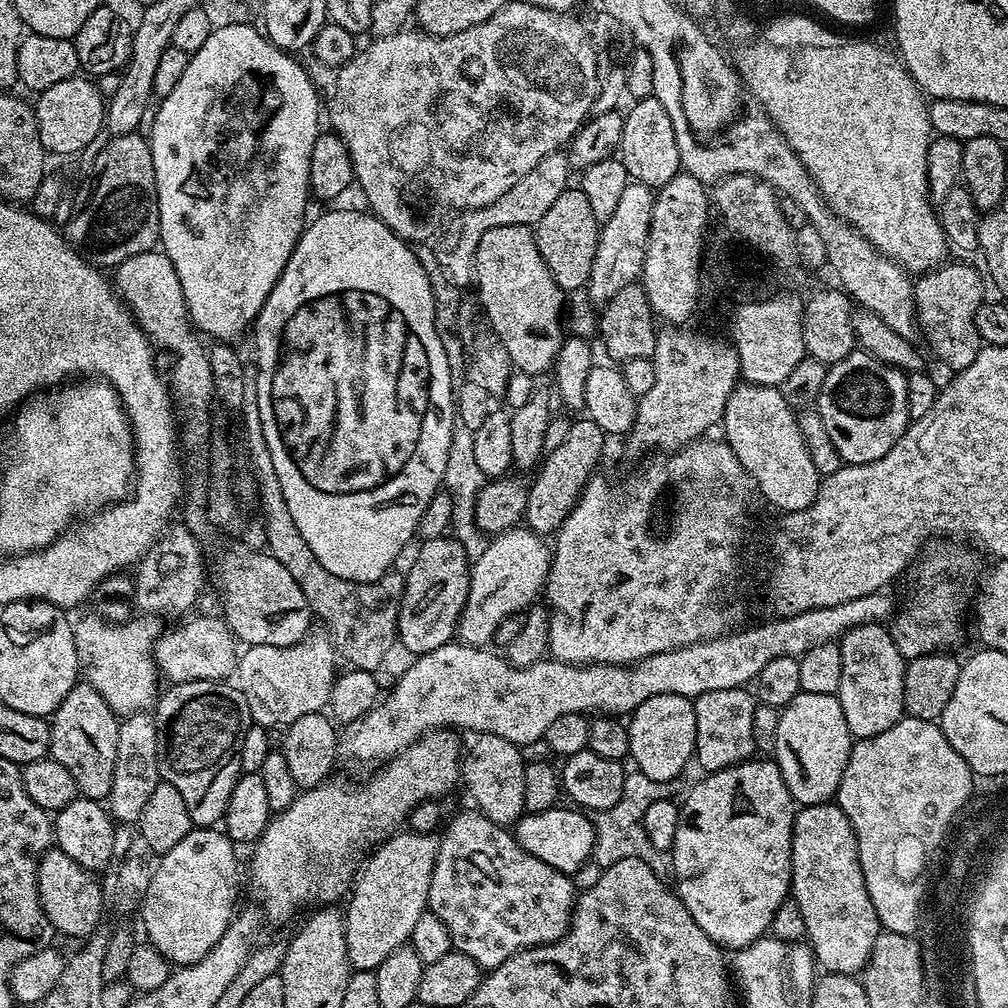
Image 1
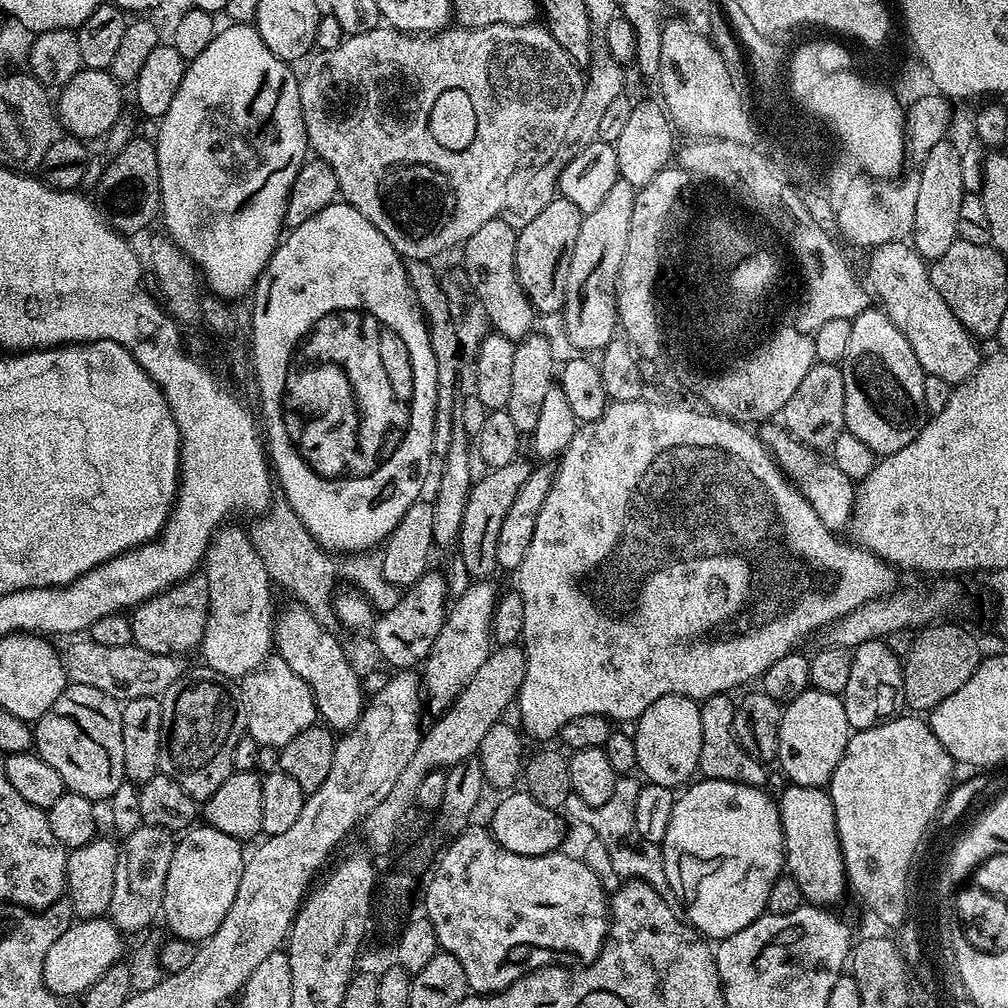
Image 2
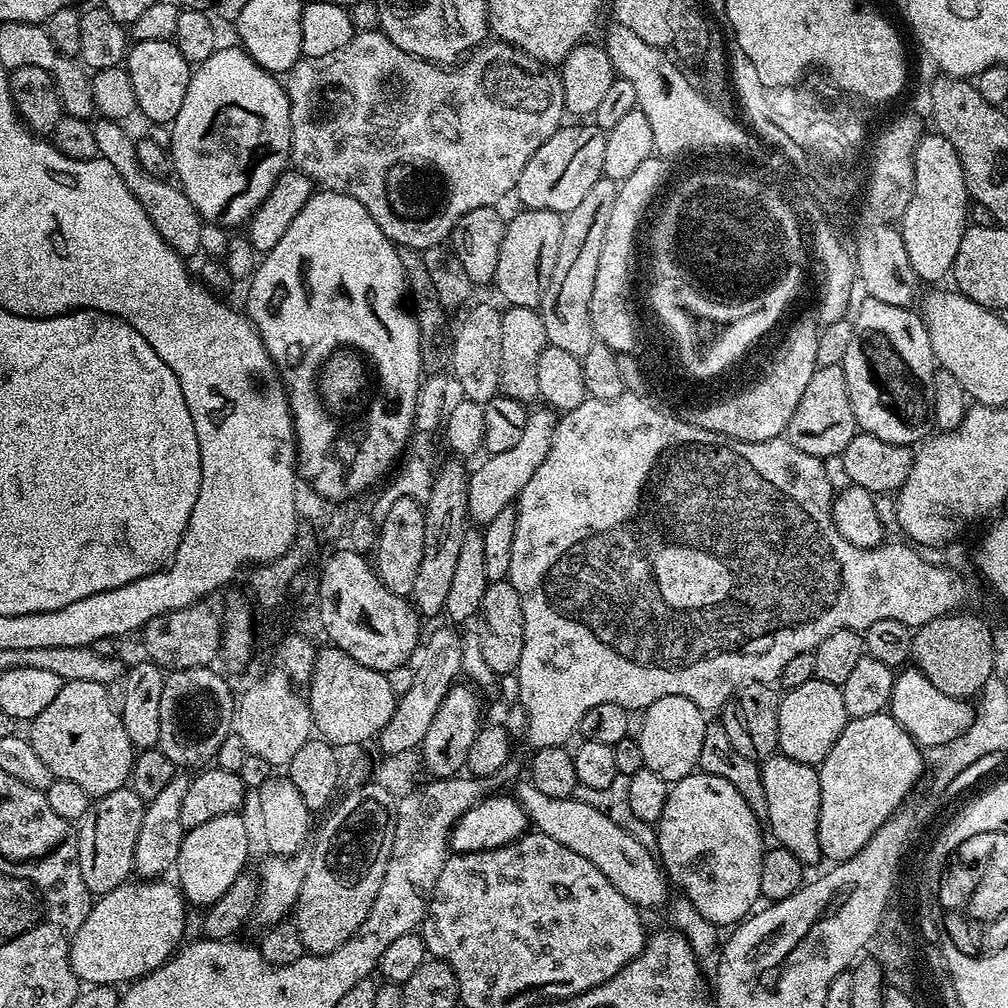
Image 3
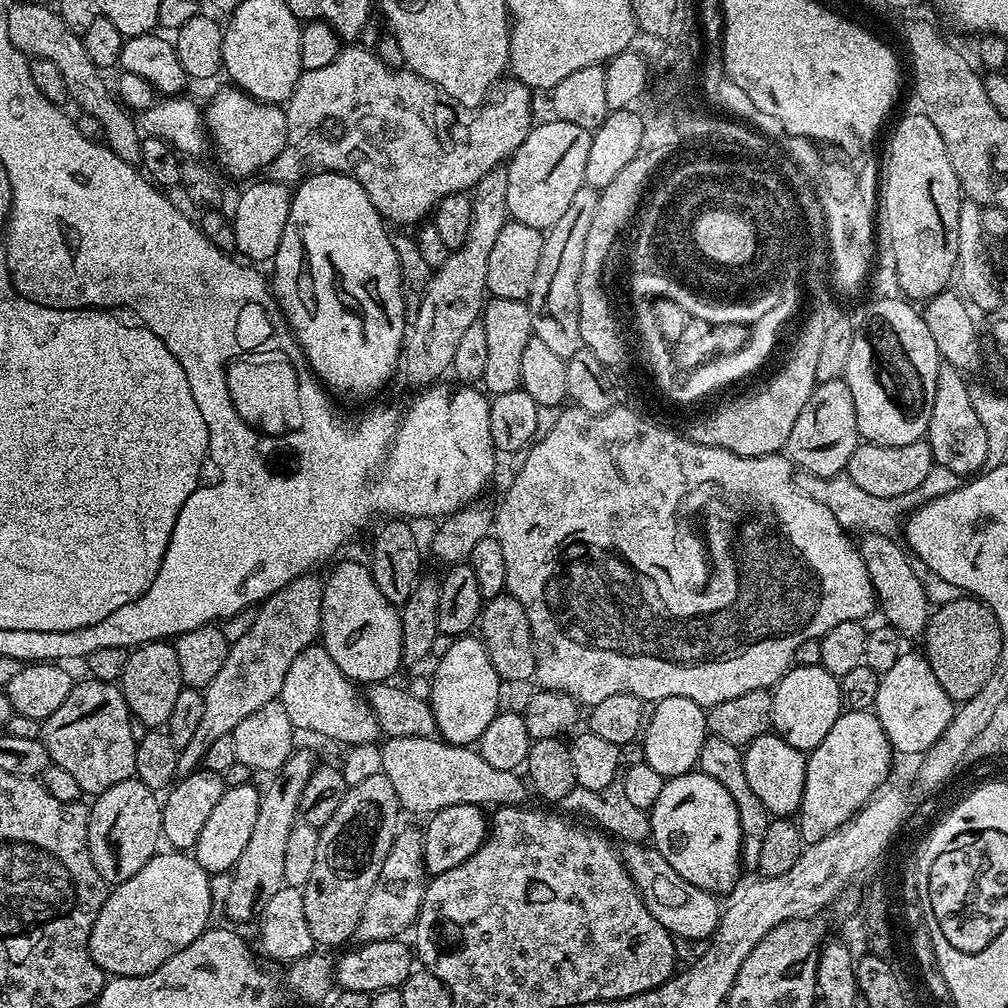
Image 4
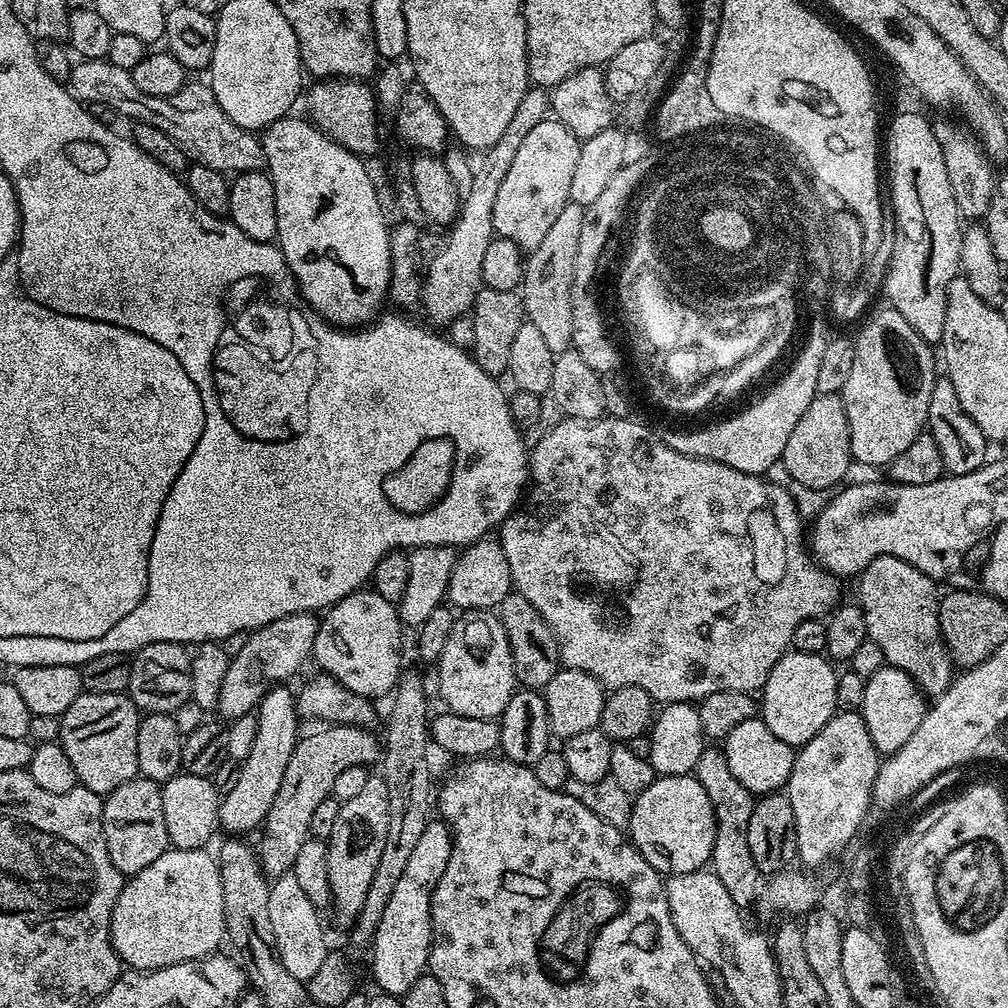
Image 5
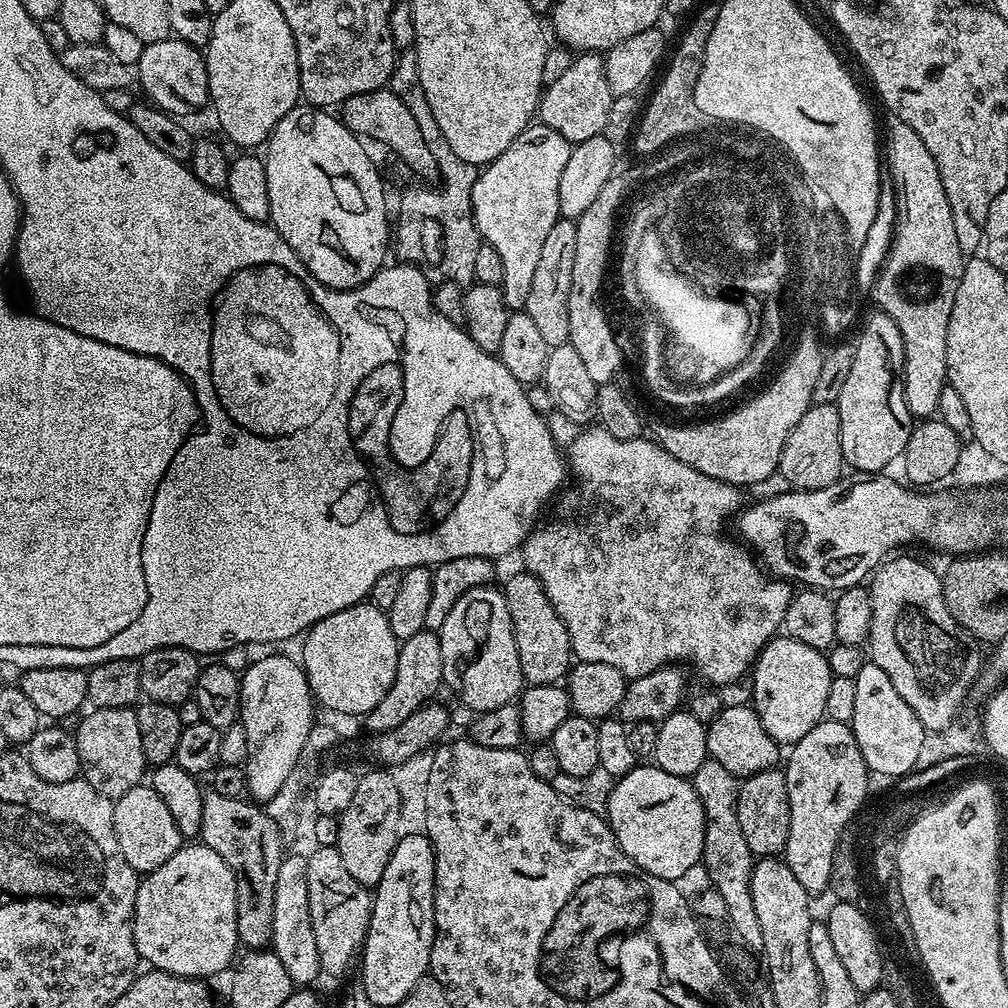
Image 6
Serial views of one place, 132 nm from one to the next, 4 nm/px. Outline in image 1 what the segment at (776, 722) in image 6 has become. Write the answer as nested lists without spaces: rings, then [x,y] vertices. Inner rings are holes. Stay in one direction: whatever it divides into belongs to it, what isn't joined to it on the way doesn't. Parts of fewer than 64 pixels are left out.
[[[799,692],[785,708],[780,709],[778,742],[774,759],[776,765],[782,770],[782,778],[797,805],[827,804],[835,797],[838,786],[842,782],[842,774],[846,770],[846,762],[850,758],[853,743],[854,738],[846,726],[846,714],[842,714],[842,706],[836,696]]]

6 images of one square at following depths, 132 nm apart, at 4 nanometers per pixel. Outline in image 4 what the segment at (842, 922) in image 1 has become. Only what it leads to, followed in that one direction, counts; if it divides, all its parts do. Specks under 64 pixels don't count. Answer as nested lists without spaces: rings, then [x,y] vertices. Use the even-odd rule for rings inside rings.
[[[765,734],[754,738],[742,749],[746,779],[750,790],[754,790],[758,802],[766,806],[769,814],[776,818],[792,818],[799,813],[802,802],[802,790],[806,780],[805,753],[799,752],[790,742],[775,734]]]

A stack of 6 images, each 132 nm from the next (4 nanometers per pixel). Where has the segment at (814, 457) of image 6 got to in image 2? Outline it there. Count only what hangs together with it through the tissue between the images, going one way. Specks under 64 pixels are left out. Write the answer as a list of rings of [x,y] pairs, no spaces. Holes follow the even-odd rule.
[[[817,363],[802,378],[798,390],[790,402],[786,402],[782,413],[784,429],[798,442],[817,450],[831,449],[840,437],[844,427],[844,407],[846,406],[846,386],[842,386],[842,367],[840,364]]]

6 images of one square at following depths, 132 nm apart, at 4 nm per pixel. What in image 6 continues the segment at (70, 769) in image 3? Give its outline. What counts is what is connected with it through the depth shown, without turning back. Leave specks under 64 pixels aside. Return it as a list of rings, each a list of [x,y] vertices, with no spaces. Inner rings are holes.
[[[92,708],[89,713],[89,716],[81,715],[80,725],[74,733],[82,778],[87,784],[94,786],[98,794],[115,802],[122,794],[126,794],[126,790],[137,788],[146,776],[146,761],[142,754],[142,734],[138,730],[138,718],[132,708]]]

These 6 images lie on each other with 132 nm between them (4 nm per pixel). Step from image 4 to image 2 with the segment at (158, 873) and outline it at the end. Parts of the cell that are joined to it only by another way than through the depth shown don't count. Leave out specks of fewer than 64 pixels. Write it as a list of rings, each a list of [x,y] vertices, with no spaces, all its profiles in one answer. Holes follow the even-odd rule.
[[[80,918],[69,923],[68,929],[60,935],[58,942],[54,942],[50,950],[46,950],[44,985],[58,998],[79,997],[90,986],[94,986],[94,982],[98,982],[98,978],[102,978],[102,974],[106,974],[110,966],[121,963],[123,939],[125,937],[120,929],[114,927],[107,918]]]

